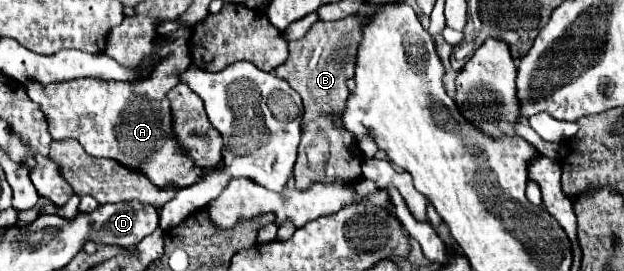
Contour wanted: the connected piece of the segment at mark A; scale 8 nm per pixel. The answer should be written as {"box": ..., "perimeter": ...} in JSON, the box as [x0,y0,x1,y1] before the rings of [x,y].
{"box":[27,45,201,187],"perimeter":[[[181,45],[175,51],[171,51],[157,65],[153,75],[145,81],[121,83],[121,81],[75,79],[75,81],[63,81],[63,83],[55,83],[47,87],[27,83],[27,95],[45,113],[53,140],[77,139],[85,147],[85,151],[95,157],[111,157],[115,161],[121,161],[127,167],[143,169],[143,173],[147,173],[155,185],[173,183],[179,187],[187,187],[199,179],[201,169],[195,169],[195,165],[191,165],[191,157],[183,157],[179,153],[179,145],[175,145],[175,137],[171,137],[171,111],[169,111],[169,99],[167,99],[167,91],[179,83],[183,67],[187,65],[191,65],[191,53],[187,45]]]}

